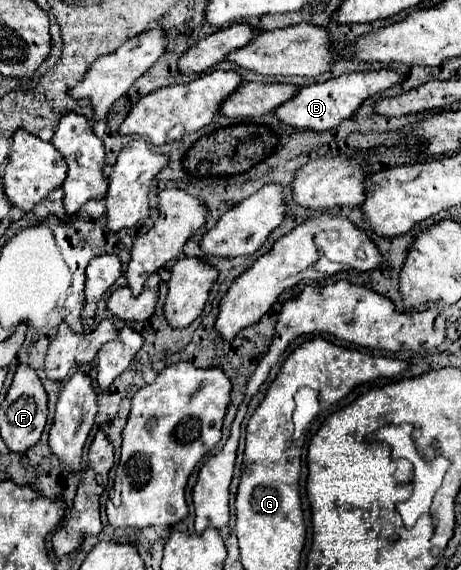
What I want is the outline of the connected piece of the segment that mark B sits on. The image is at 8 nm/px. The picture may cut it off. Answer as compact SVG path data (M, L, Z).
M376 70L376 72L354 72L354 74L346 74L346 76L338 76L332 80L326 80L322 84L312 84L312 86L304 86L300 88L298 96L288 100L286 104L282 104L280 108L274 110L274 114L290 128L294 130L316 130L316 132L324 132L324 130L332 130L334 126L338 126L342 120L352 118L358 108L362 106L362 102L378 92L388 90L394 84L402 82L402 74L394 72L394 70Z

